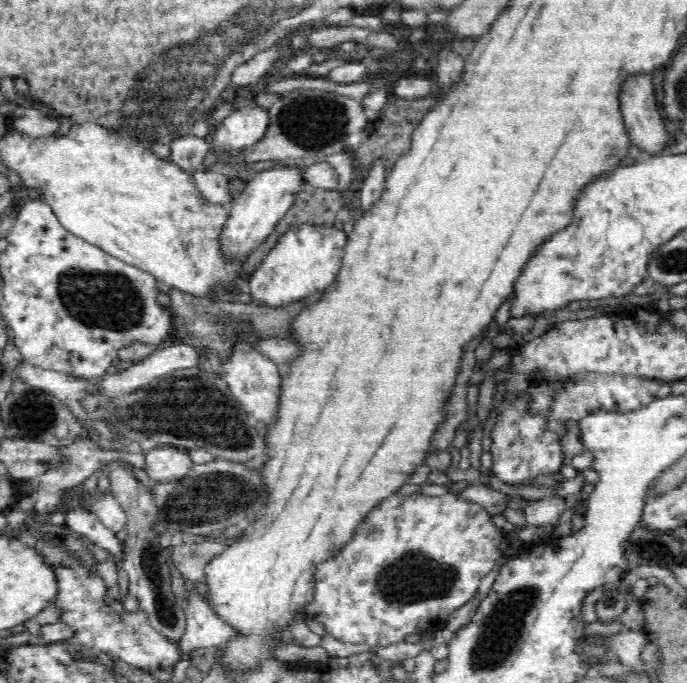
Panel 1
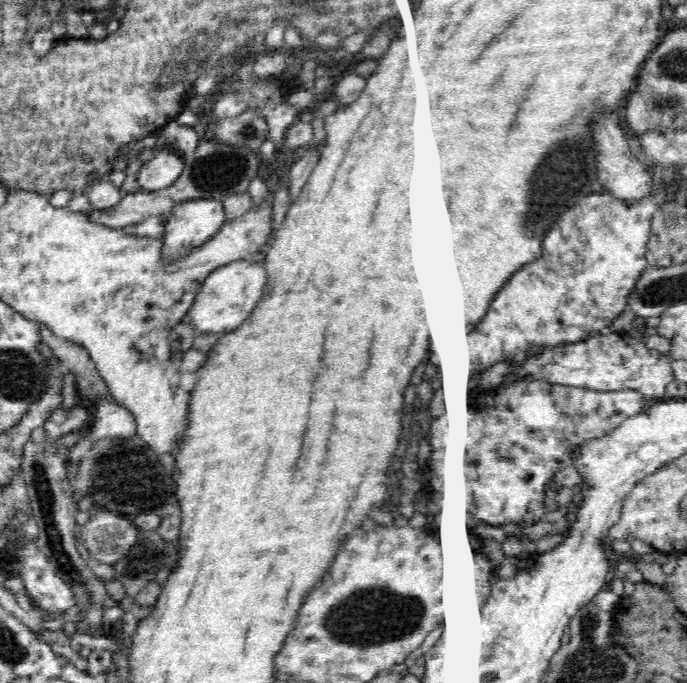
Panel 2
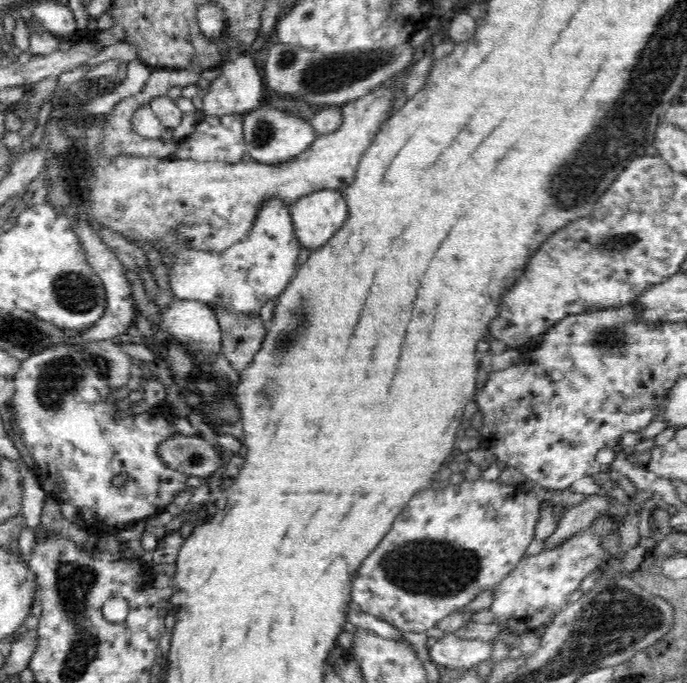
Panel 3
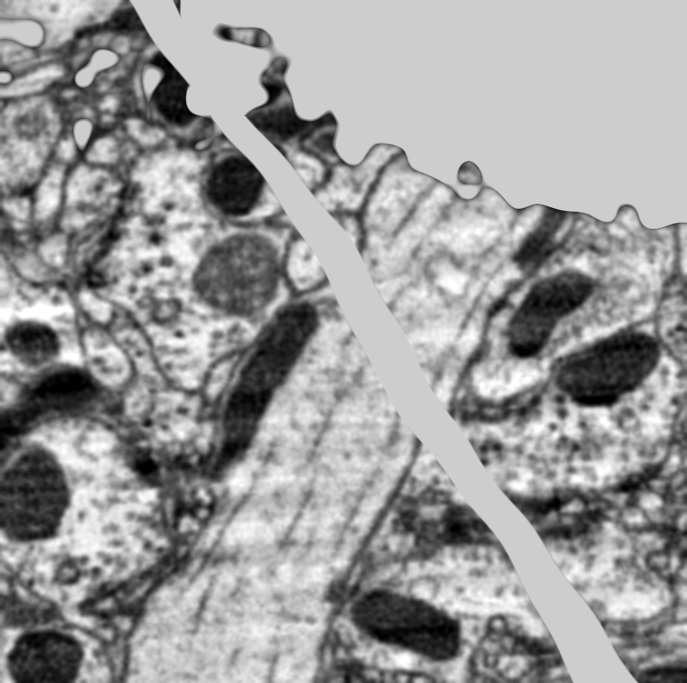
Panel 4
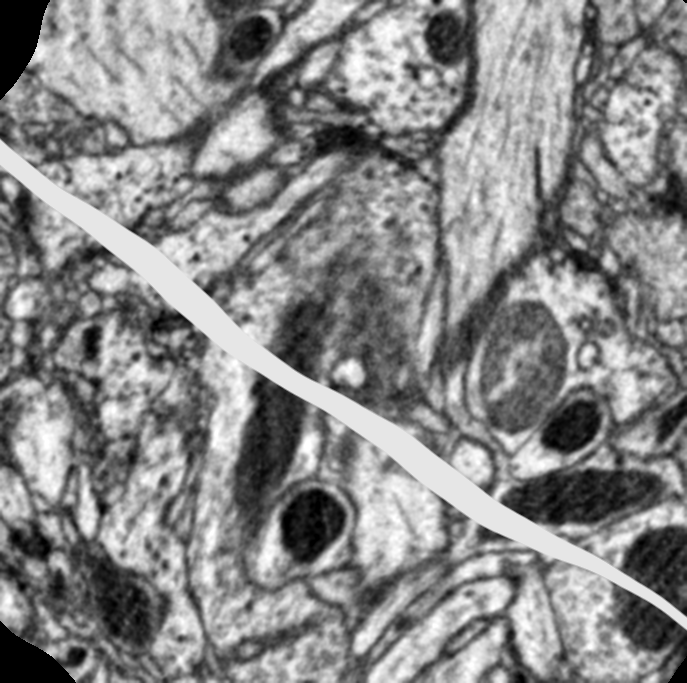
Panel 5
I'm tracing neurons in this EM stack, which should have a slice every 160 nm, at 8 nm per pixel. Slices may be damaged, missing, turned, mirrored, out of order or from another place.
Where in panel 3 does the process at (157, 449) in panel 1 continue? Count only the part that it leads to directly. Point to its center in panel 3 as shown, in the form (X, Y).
(190, 455)

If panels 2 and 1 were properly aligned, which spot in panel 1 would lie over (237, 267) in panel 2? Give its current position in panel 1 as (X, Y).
(319, 222)

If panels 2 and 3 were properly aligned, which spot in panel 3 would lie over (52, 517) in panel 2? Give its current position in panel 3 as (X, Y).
(122, 428)

